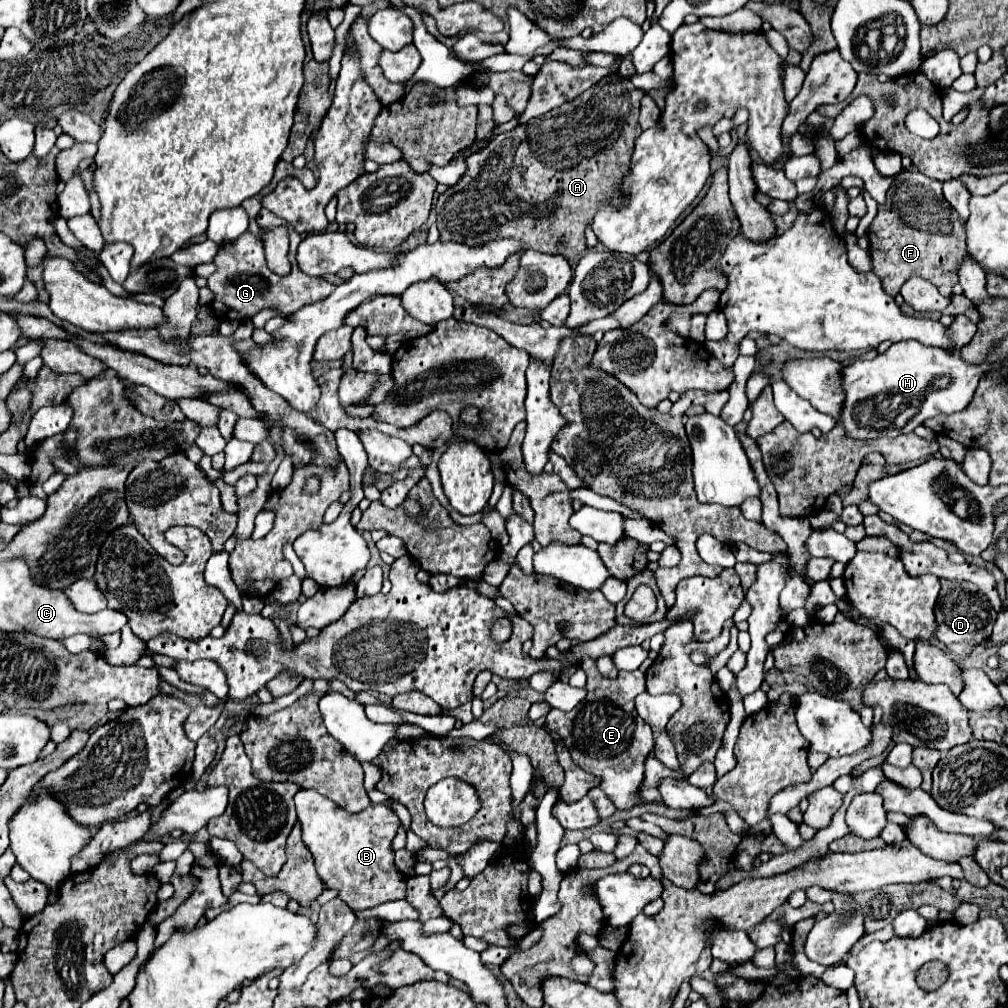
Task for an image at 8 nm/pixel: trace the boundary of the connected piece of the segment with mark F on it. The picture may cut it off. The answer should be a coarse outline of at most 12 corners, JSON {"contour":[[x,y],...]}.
{"contour":[[901,172],[867,238],[897,296],[921,276],[951,296],[965,226],[939,180]]}

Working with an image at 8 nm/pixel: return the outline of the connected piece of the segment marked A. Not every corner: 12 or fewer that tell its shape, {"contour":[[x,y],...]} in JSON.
{"contour":[[611,74],[495,136],[439,240],[587,250],[645,92]]}

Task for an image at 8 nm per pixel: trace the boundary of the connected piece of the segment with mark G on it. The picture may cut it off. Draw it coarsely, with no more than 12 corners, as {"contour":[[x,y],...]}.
{"contour":[[289,226],[291,272],[267,268],[249,232],[219,246],[207,280],[217,318],[283,318],[325,300],[335,284],[295,266]]}

